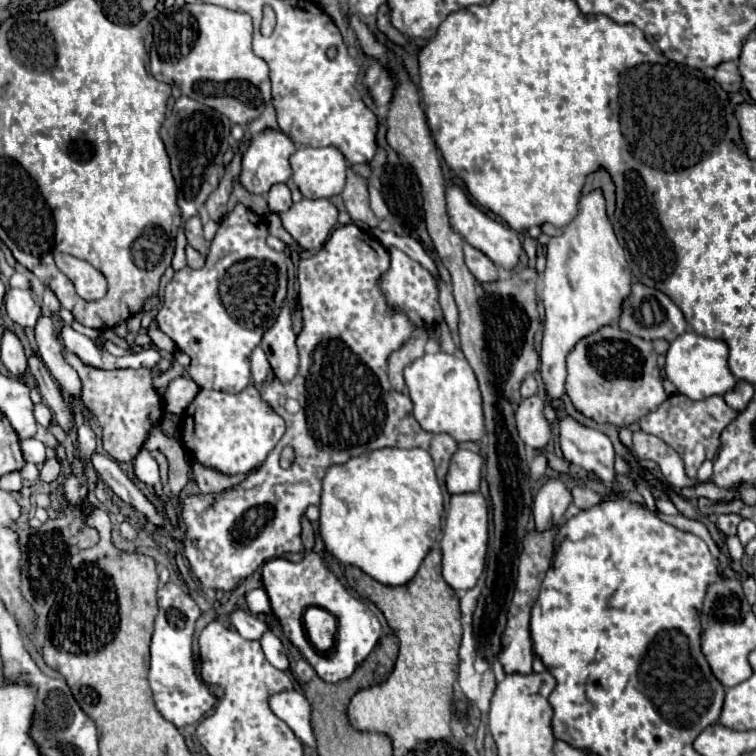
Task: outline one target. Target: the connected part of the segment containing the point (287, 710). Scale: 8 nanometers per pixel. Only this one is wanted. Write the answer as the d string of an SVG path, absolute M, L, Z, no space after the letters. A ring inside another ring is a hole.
M286 690L280 694L272 694L272 698L268 698L268 704L270 710L278 718L282 718L304 744L312 748L316 746L310 726L310 704L300 690Z

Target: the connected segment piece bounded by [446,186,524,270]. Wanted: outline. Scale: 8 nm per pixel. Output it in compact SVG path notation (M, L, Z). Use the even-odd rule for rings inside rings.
M448 186L446 188L446 206L448 206L448 216L450 216L450 222L452 222L452 228L468 242L472 244L474 248L478 248L480 252L484 252L498 268L502 270L514 270L520 262L520 256L522 256L522 242L518 238L518 234L508 228L506 224L502 222L496 222L492 220L490 216L486 216L482 210L478 210L476 206L470 204L470 200L466 198L464 190L458 188L458 186Z

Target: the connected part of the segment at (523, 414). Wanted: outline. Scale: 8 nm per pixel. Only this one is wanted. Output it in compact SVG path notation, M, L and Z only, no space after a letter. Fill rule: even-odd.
M540 396L522 398L522 402L516 408L518 434L526 446L536 450L542 450L550 440L550 424L546 422L542 408L544 402Z

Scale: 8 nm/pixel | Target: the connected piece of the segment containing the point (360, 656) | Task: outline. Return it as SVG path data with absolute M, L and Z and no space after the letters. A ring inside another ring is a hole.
M306 552L302 562L290 562L284 558L268 560L262 566L262 584L268 592L272 610L282 624L284 636L290 638L290 642L302 652L302 656L310 662L310 666L324 682L346 680L354 672L354 668L374 650L382 632L382 626L376 614L361 598L354 597L340 584L340 580L324 566L324 560L320 558L320 554ZM310 606L322 606L338 620L336 642L334 642L334 648L328 652L318 652L306 638L302 614Z

